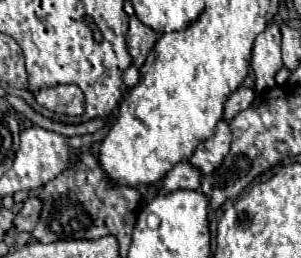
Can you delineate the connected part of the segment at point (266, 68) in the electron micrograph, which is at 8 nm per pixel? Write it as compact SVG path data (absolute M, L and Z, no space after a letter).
M273 23L261 35L257 35L251 53L251 67L255 73L257 91L267 91L275 87L275 73L283 67L279 25Z

